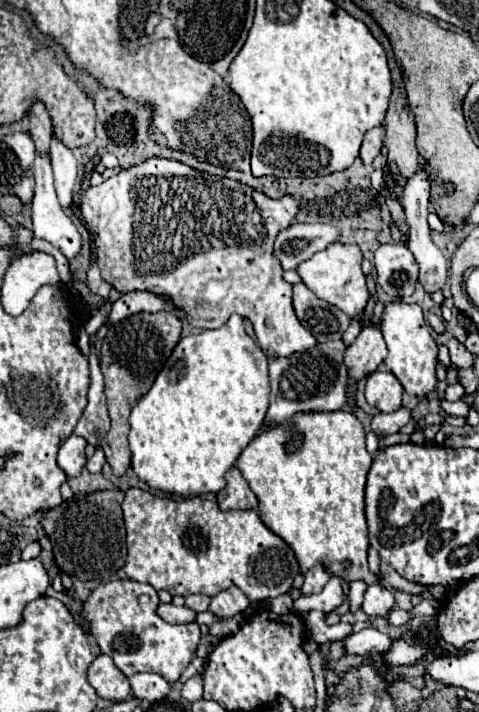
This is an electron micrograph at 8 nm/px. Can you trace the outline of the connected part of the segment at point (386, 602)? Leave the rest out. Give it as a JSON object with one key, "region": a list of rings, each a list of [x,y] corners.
{"region":[[[372,583],[364,591],[362,609],[370,617],[386,617],[388,611],[394,607],[394,593],[386,589],[382,583]]]}

